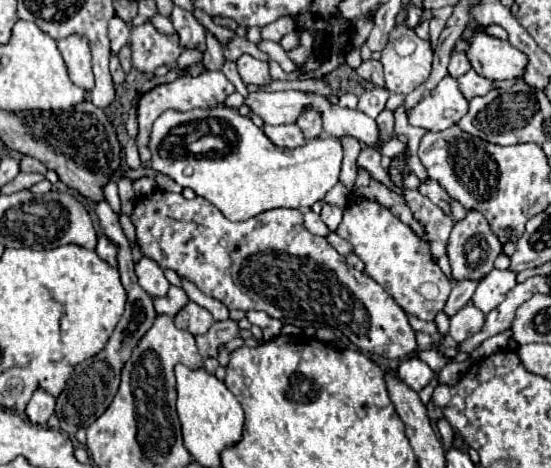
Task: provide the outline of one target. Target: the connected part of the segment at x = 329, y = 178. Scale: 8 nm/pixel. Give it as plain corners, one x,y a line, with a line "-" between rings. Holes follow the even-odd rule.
218,105
218,107
214,107
214,109
192,109
192,111
186,111
186,113
182,113
182,111
172,111
172,109
170,109
170,111
166,111
166,113
162,113
162,115
160,115
160,117
158,117
158,119
156,119
156,123
154,123
154,127
152,127
152,135
150,135
150,145
148,145
148,147
150,147
150,153
152,153
152,157
150,157
150,163
148,163
148,167
150,167
150,169
154,169
154,171
158,171
158,173
162,173
162,175
168,175
168,177
170,177
170,179
174,179
174,181
176,181
176,183
178,183
178,185
182,185
182,187
190,187
190,189
194,189
194,193
196,193
196,195
200,195
200,197
204,197
204,199
208,199
208,201
210,201
210,203
214,203
214,205
216,205
216,207
218,207
218,209
220,209
220,211
222,211
222,213
224,213
224,215
226,215
226,217
228,217
228,219
230,219
230,221
244,221
244,219
250,219
250,217
254,217
254,215
258,215
258,213
262,213
262,211
268,211
268,209
276,209
276,207
292,207
292,209
300,209
300,207
312,207
312,205
314,205
314,203
316,203
316,201
322,201
322,199
324,199
324,195
326,195
326,193
328,193
328,191
330,191
330,189
332,189
332,187
334,187
334,185
336,185
336,183
338,183
338,175
340,175
340,163
342,163
342,157
344,157
344,149
342,149
342,143
340,143
340,139
338,139
338,137
332,137
332,135
326,135
326,133
324,133
324,135
320,135
320,137
318,137
318,139
312,139
312,141
308,141
308,143
306,143
306,145
302,145
302,147
296,147
296,149
280,149
280,147
276,147
276,145
274,145
274,143
272,143
272,141
270,141
270,139
268,139
268,137
266,137
266,135
264,135
264,133
262,133
262,129
252,129
252,121
250,121
250,119
246,119
246,117
242,117
242,115
240,115
240,113
238,113
238,111
236,111
236,109
230,109
230,107
226,107
226,105
-
212,119
218,119
218,123
220,123
220,127
222,127
222,129
210,129
210,123
212,123
-
192,123
200,123
200,125
202,125
202,123
204,123
204,125
206,125
206,127
204,127
204,125
202,125
202,129
210,129
210,131
216,131
216,133
218,133
218,131
220,131
220,133
218,133
218,135
220,135
220,139
222,139
222,141
224,141
224,145
226,145
226,147
222,147
222,149
218,149
218,151
208,151
208,153
202,153
202,155
196,155
196,153
192,153
192,151
190,151
190,149
188,149
188,143
190,143
190,141
192,141
192,139
194,139
194,131
192,131
192,129
188,129
188,127
190,127
190,125
192,125

